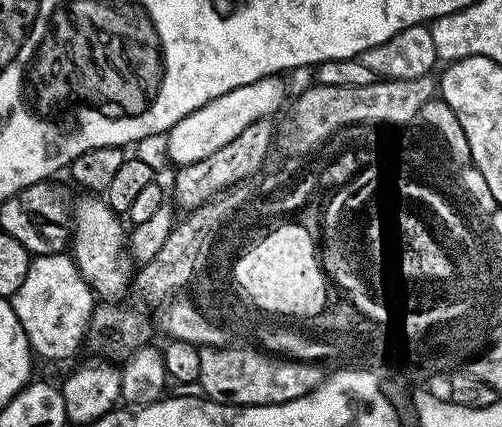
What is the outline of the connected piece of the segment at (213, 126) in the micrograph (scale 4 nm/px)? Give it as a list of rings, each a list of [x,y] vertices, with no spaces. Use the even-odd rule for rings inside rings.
[[[283,77],[256,78],[254,84],[234,88],[230,97],[227,94],[218,96],[215,102],[190,112],[187,119],[178,120],[178,124],[174,124],[166,135],[169,160],[186,166],[206,160],[206,156],[218,152],[220,144],[230,144],[234,136],[242,136],[242,132],[246,132],[246,128],[258,120],[272,118],[275,110],[284,102],[284,82],[280,78]]]

